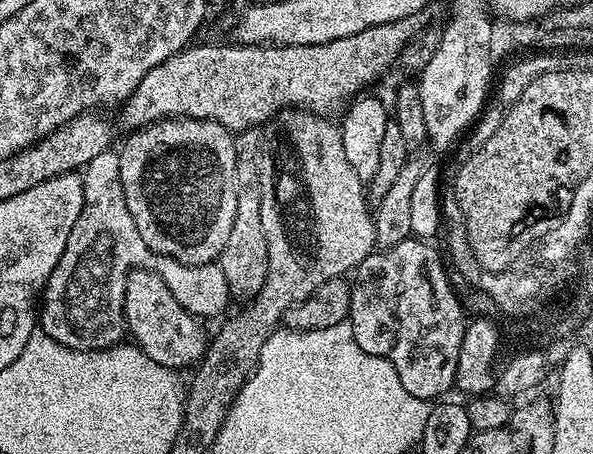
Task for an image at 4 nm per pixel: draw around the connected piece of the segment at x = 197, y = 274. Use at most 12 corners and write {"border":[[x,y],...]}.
{"border":[[110,150],[45,283],[40,331],[68,348],[127,336],[129,273],[159,273],[192,316],[231,304],[220,263],[143,242]]}

